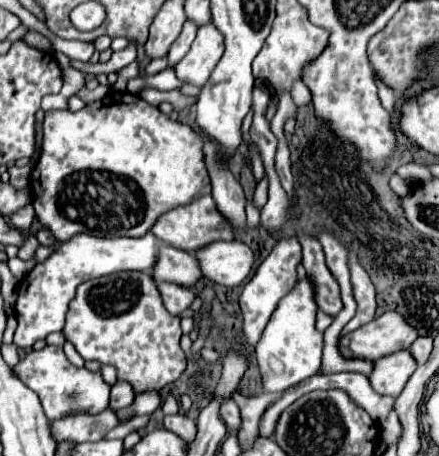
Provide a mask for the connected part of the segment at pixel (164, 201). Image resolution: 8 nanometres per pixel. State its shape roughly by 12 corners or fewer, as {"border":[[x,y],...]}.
{"border":[[123,91],[45,113],[57,241],[143,237],[209,195],[201,137]]}

